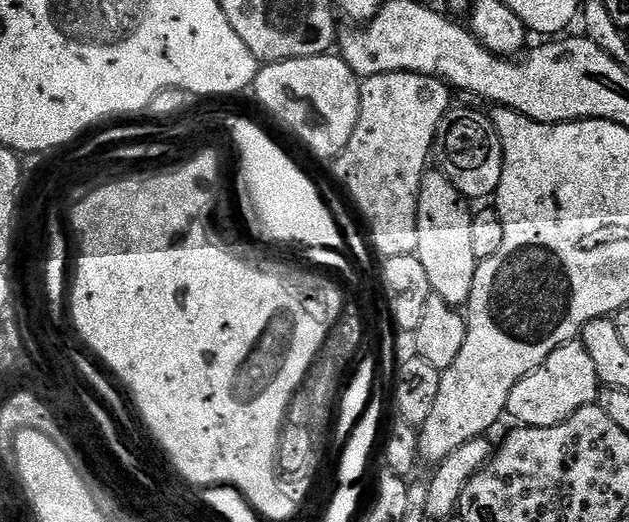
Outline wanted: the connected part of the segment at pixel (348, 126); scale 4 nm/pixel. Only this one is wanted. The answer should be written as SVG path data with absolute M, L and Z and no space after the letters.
M338 55L301 57L287 61L271 61L263 64L252 86L252 93L271 113L271 118L292 127L295 138L315 158L339 157L356 131L356 119L360 115L360 79Z

